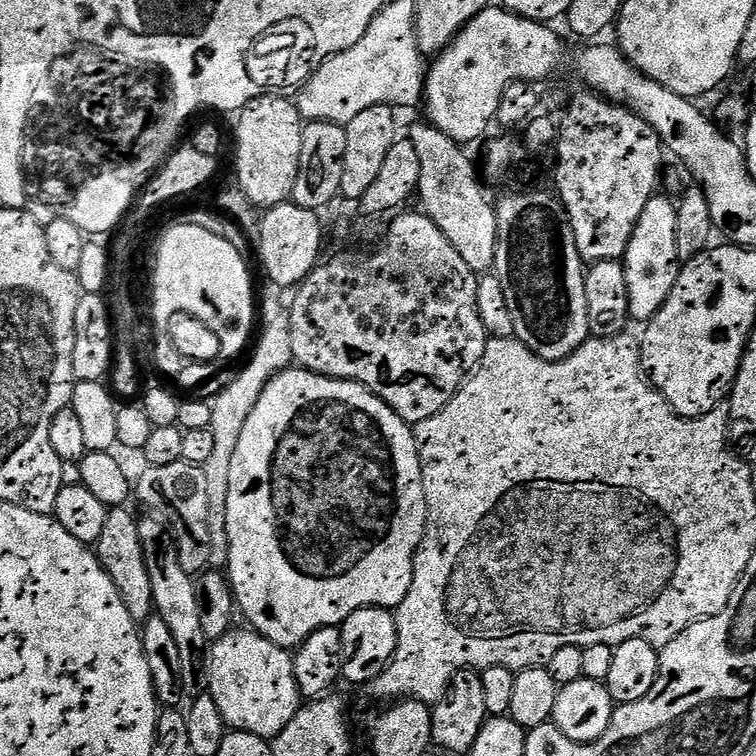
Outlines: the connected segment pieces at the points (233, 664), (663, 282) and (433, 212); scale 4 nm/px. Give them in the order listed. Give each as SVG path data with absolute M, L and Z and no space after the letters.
M229 630L211 645L208 658L208 690L229 729L275 738L302 706L295 678L293 653L279 648L255 630Z
M657 194L646 202L642 218L638 218L638 226L624 255L626 290L630 290L630 317L633 321L647 322L658 314L658 310L662 310L662 302L670 298L670 290L674 290L674 282L678 282L682 267L678 254L677 201L671 200L671 195L665 195Z
M430 122L423 123L414 125L410 133L414 150L418 150L422 162L418 200L424 203L423 211L435 222L438 230L450 238L454 250L462 254L462 262L466 262L472 272L487 273L496 263L498 226L495 207L484 197L481 173L460 149L463 148L461 141L442 134L442 130Z

